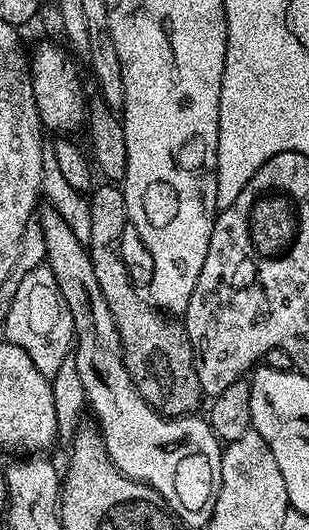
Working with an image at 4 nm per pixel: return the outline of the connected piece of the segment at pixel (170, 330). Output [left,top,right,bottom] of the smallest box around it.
[89,182,204,417]

